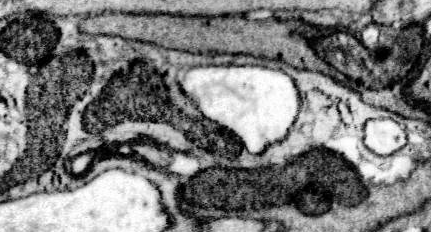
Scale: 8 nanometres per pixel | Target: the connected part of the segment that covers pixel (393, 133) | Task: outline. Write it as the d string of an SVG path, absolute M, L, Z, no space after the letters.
M384 118L384 120L368 120L366 122L366 138L364 144L378 156L390 156L402 146L406 146L406 130L402 124Z

